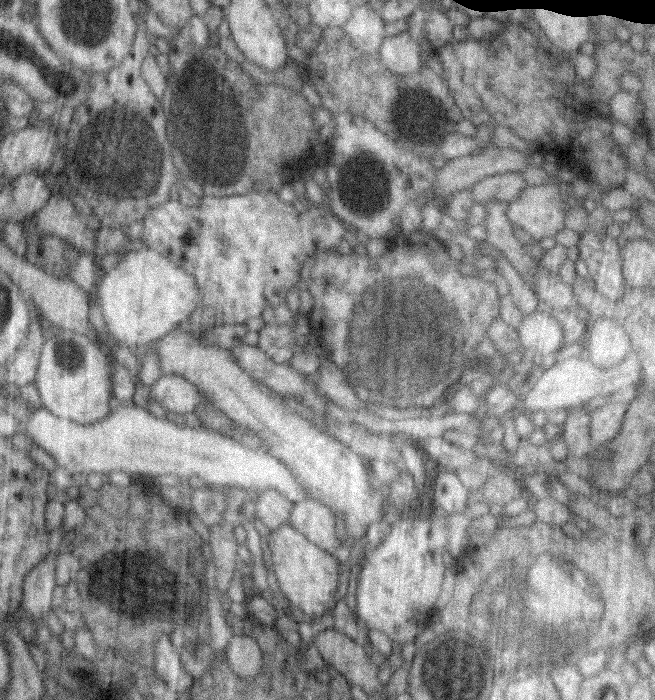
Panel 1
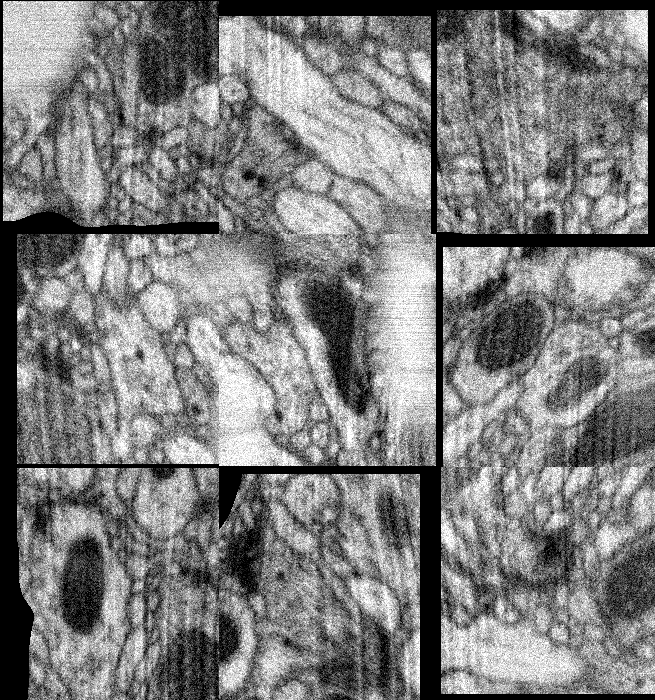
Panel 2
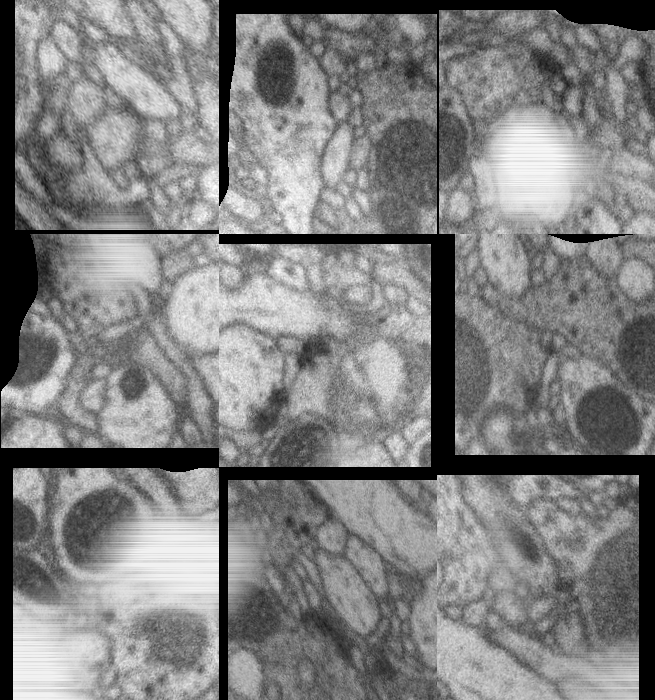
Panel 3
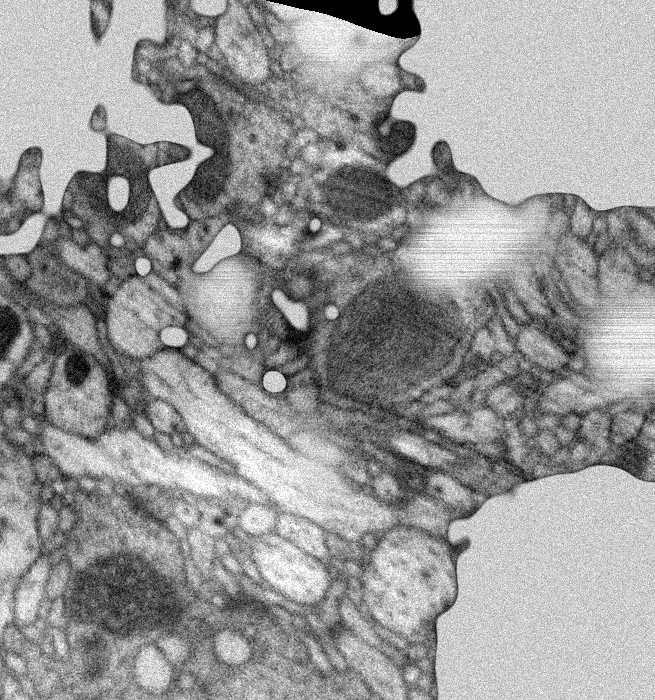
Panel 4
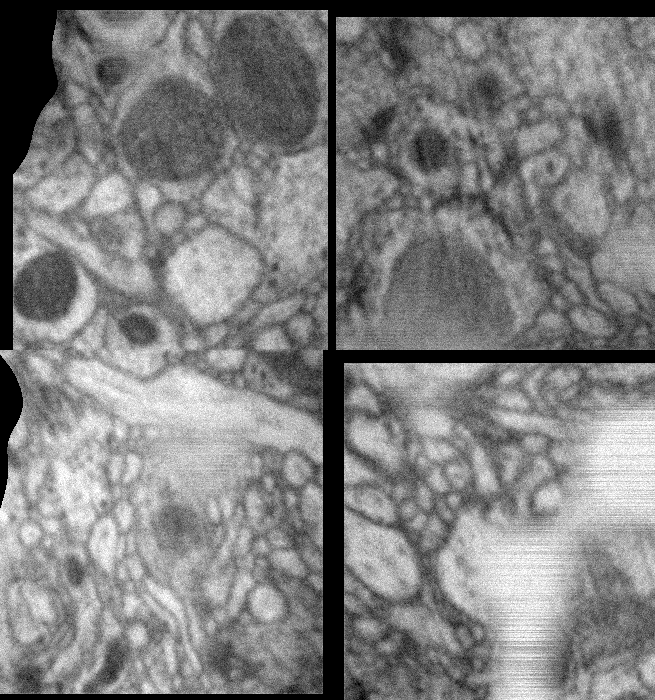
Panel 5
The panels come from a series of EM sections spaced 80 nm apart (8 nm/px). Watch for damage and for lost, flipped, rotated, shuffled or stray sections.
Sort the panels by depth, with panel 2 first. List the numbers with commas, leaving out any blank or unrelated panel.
2, 3, 4, 1, 5

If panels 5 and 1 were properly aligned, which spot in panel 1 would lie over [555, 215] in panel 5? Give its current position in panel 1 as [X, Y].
[506, 226]

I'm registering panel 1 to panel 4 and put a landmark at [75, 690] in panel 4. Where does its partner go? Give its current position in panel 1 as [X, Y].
[91, 677]

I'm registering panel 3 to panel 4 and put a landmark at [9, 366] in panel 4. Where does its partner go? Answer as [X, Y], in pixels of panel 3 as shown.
[57, 384]

